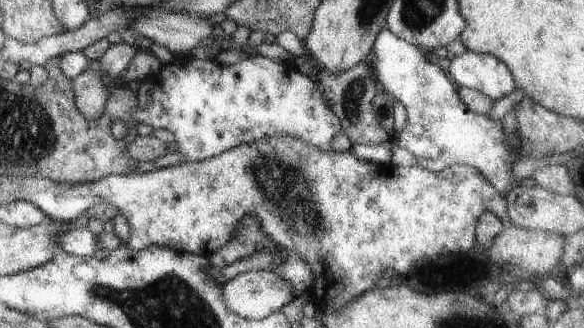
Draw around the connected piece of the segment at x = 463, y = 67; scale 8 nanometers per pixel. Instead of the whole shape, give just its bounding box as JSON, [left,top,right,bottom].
[446,50,515,100]

